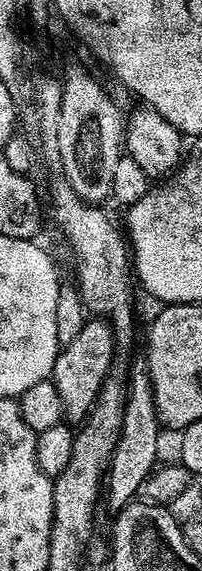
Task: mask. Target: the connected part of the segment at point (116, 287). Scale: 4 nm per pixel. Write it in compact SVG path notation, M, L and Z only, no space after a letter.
M59 180L50 190L50 202L54 205L54 220L62 229L66 242L72 253L78 257L77 289L82 296L82 305L91 315L110 323L114 330L114 341L119 347L130 346L134 342L134 286L136 290L136 274L132 269L132 254L128 249L127 239L123 231L102 211L98 204L86 202L76 194L65 180Z

